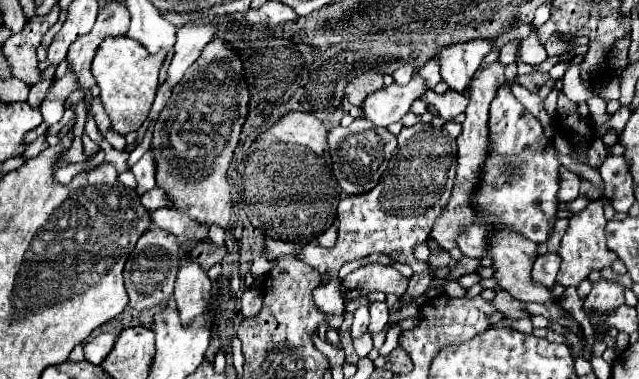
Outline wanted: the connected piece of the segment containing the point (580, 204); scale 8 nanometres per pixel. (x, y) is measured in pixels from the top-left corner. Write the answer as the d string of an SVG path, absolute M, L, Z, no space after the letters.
M579 195L577 199L572 202L569 203L559 202L558 210L569 210L575 214L585 209L588 203L589 203L589 198L586 195Z

